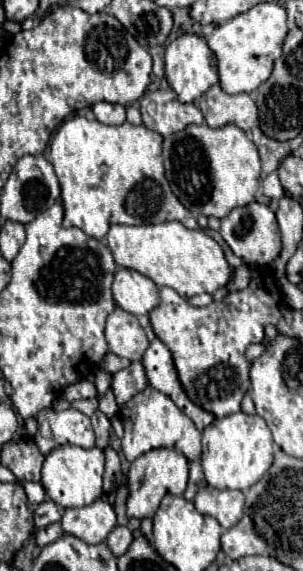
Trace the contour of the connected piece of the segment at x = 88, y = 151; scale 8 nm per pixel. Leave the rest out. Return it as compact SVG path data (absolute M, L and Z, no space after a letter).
M71 116L61 124L57 134L51 140L51 164L61 184L61 200L63 200L63 226L77 226L87 236L101 240L111 222L117 224L159 224L167 220L177 220L185 228L199 228L195 216L175 198L169 188L169 182L163 172L161 158L161 142L163 138L145 126L133 126L129 122L121 126L101 124L97 120L87 120L85 116Z

